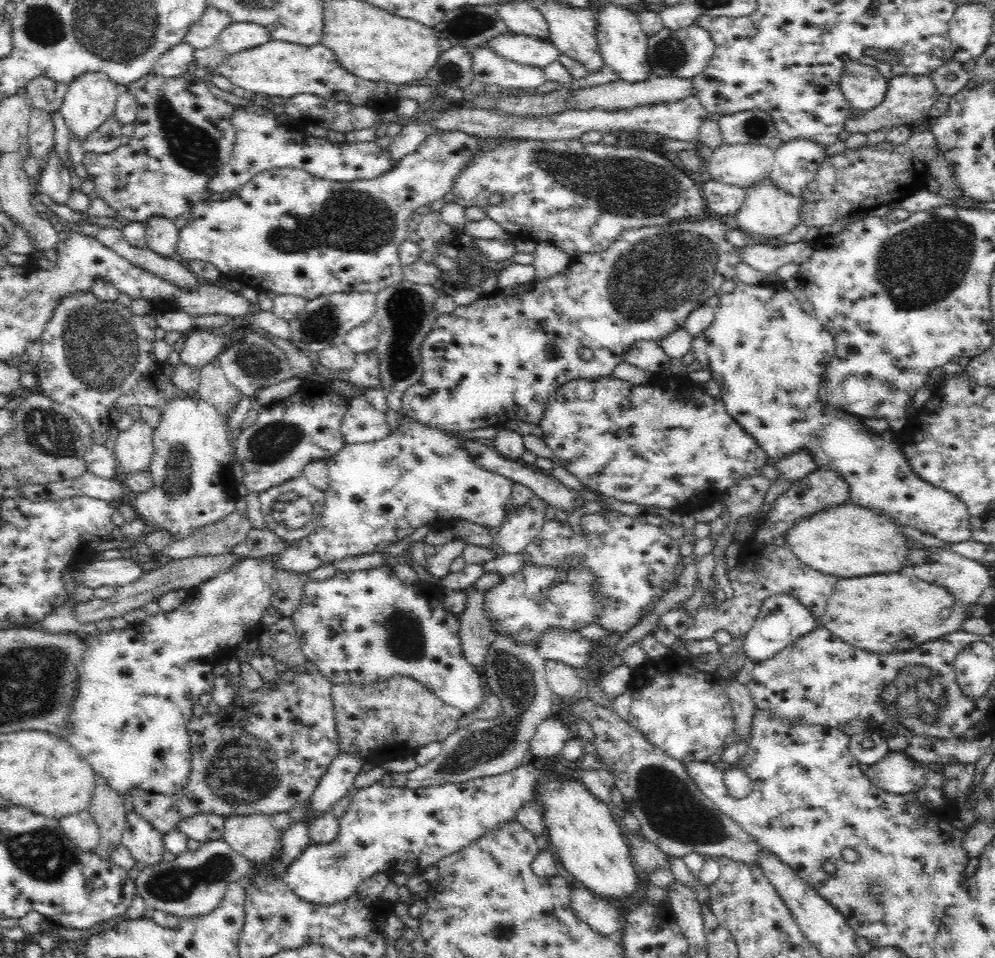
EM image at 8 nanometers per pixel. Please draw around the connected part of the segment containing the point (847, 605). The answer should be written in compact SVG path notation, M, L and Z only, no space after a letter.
M888 573L840 579L826 602L826 611L821 621L826 630L845 644L865 652L888 655L912 651L930 640L958 631L960 624L967 618L966 610L973 609L962 607L944 588L918 580L911 573Z

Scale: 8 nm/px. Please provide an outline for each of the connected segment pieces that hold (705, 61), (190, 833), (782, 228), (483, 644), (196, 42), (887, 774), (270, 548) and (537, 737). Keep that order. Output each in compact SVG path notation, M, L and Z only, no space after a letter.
M690 25L678 30L660 27L658 32L647 37L646 56L650 77L694 78L708 66L714 56L715 44L710 31L700 25Z
M195 814L176 822L175 829L185 834L190 840L207 843L222 838L224 819L225 817L216 815Z
M770 177L745 188L745 201L735 218L740 225L739 230L749 235L766 235L770 242L778 236L788 234L799 222L801 198L782 190Z
M468 587L463 589L462 593L466 593L466 602L464 610L457 616L461 625L459 632L461 650L467 661L479 672L488 652L488 644L491 642L492 625L484 611L484 592Z
M206 7L202 16L194 24L188 26L183 40L194 50L206 48L216 40L221 30L232 22L228 13L214 7Z
M888 751L866 772L877 791L903 795L920 792L930 772L943 772L940 763L922 763L906 755L905 751Z
M254 528L246 542L238 544L231 553L240 554L246 558L260 559L269 554L280 554L286 552L293 547L292 541L282 540L278 538L278 534L267 529Z
M546 720L536 728L534 738L530 740L529 756L559 755L570 738L572 738L570 724L562 720Z

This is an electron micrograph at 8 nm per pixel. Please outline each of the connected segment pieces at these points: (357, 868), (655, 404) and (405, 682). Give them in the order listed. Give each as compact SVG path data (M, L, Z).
M531 762L514 768L510 772L504 772L504 774L498 774L498 776L481 776L480 778L473 778L472 780L465 780L464 782L453 783L447 782L436 786L421 786L420 788L388 788L382 786L379 781L368 787L357 789L356 793L351 796L348 808L343 814L337 818L338 821L338 832L336 833L335 839L325 843L314 843L310 841L296 856L296 860L292 860L290 865L285 868L284 874L281 876L284 882L292 889L296 896L314 904L334 904L348 898L355 890L370 876L375 874L384 874L391 876L393 874L406 874L406 876L421 875L424 872L424 868L430 866L437 866L440 860L445 857L460 852L463 848L474 844L476 840L484 838L484 836L490 834L490 832L498 832L502 824L508 824L508 822L514 822L517 820L517 814L520 812L520 808L524 808L528 804L532 795L535 793L535 782L543 777L543 774L548 771L546 768L538 769L532 765Z
M606 376L598 380L572 380L559 386L551 395L551 402L546 407L540 428L543 430L541 436L546 446L554 451L555 460L574 474L576 478L589 490L602 493L610 498L616 498L622 502L633 502L642 506L654 506L654 508L669 508L673 511L681 511L688 506L702 506L710 502L712 496L725 492L728 487L736 484L737 480L745 476L761 474L761 468L767 464L768 458L765 452L752 440L748 433L744 432L739 424L726 412L720 398L714 398L705 392L702 386L698 390L690 390L686 396L686 390L680 388L678 380L670 380L670 388L652 388L647 385L633 385L612 376Z
M398 675L392 676L390 680L384 680L380 684L368 684L364 688L353 684L342 684L342 686L334 684L332 686L332 706L336 712L340 751L360 756L366 763L373 766L392 759L412 756L422 746L428 746L433 742L441 743L458 729L457 722L464 716L458 708L444 704L423 684L412 680L409 676Z

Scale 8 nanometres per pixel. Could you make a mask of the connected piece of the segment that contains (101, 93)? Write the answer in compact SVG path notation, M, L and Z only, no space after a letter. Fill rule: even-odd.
M104 71L83 72L72 79L72 82L67 84L64 100L59 109L70 130L70 136L77 135L82 142L90 132L94 132L98 126L109 120L121 90L121 86L114 83Z

